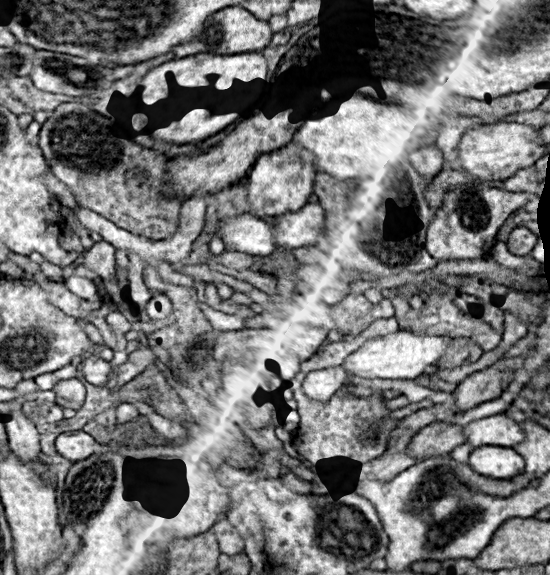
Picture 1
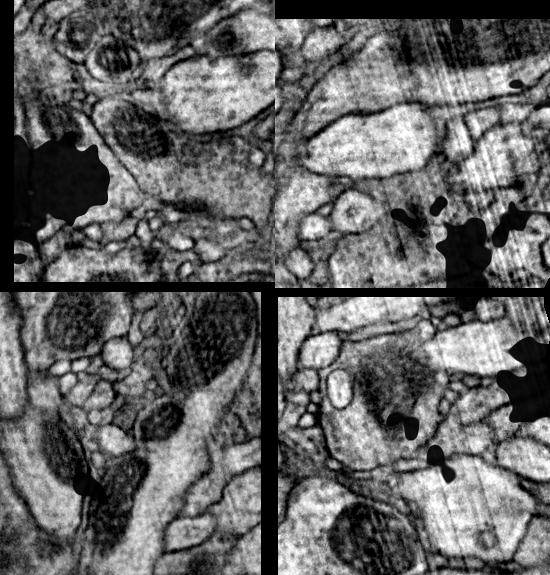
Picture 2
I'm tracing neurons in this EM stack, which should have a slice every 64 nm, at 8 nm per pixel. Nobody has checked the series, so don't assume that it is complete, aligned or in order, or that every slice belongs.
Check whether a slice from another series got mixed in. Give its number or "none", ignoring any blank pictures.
none

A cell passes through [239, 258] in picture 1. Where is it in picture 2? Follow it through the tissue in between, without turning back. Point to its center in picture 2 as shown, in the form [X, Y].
[299, 262]

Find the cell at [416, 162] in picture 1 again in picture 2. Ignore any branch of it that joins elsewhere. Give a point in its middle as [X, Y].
[458, 142]

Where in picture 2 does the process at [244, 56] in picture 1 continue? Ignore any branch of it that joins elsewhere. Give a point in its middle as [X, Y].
[205, 96]

